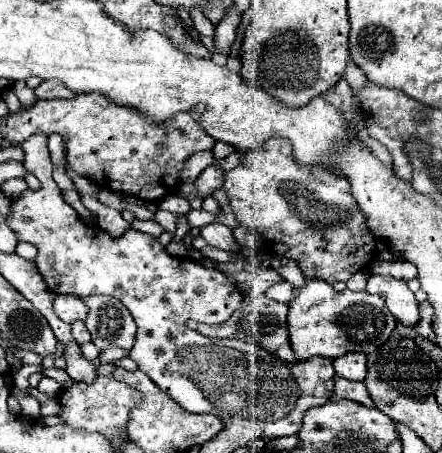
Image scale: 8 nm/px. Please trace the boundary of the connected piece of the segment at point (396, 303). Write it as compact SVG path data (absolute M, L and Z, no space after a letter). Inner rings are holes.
M371 275L367 281L367 293L381 293L387 299L387 309L391 315L407 325L415 327L421 321L417 299L413 291L407 287L405 281L393 279L393 277L381 277L381 275Z

